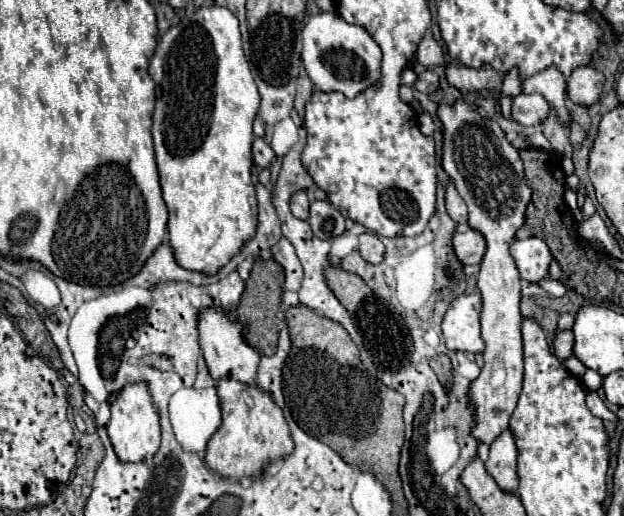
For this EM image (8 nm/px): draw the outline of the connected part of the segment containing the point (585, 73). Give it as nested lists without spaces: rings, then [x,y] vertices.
[[[575,67],[571,77],[569,77],[569,83],[567,83],[567,97],[571,103],[577,103],[577,105],[593,105],[597,103],[597,97],[603,89],[603,75],[599,71],[595,71],[593,67]]]

